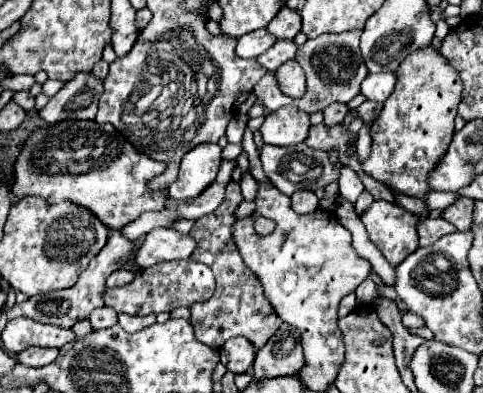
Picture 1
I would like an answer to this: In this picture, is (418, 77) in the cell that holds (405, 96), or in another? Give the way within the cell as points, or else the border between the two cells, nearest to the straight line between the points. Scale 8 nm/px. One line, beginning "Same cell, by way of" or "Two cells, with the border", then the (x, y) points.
Same cell, by way of (409, 87)

